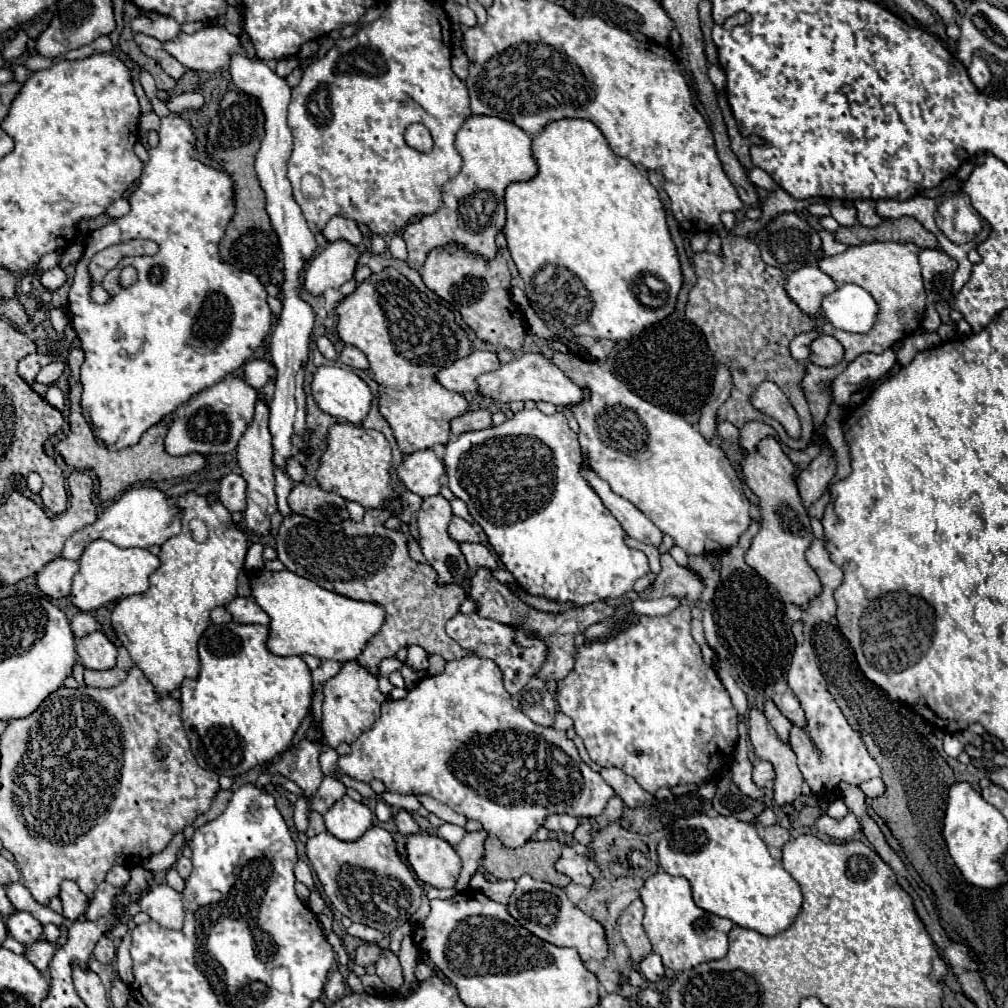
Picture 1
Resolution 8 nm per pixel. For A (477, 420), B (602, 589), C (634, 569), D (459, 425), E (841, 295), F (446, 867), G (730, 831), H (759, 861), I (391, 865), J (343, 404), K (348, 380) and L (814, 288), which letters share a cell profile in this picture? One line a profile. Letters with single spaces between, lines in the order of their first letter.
A D
B C
E
F
G H
I
J K
L

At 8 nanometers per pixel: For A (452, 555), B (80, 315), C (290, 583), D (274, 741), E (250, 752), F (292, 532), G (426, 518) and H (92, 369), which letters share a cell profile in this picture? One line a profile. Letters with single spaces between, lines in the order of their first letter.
A G
B H
C
D E
F

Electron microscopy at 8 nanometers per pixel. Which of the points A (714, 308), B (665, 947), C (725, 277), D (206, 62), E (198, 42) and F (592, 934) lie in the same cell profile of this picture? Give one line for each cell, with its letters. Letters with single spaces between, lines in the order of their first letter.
A C
B
D E
F

